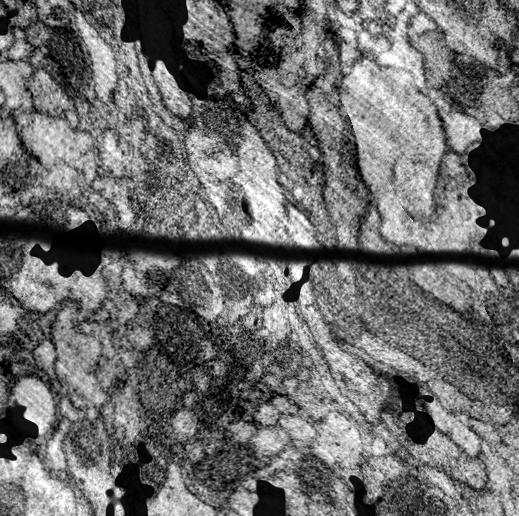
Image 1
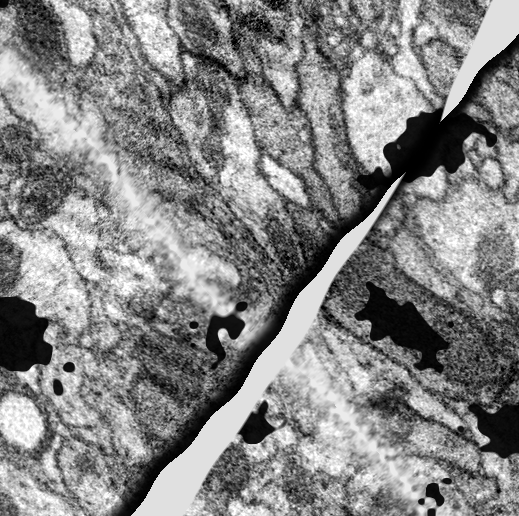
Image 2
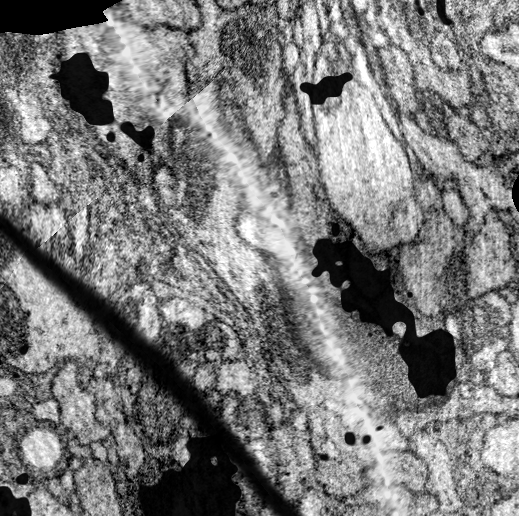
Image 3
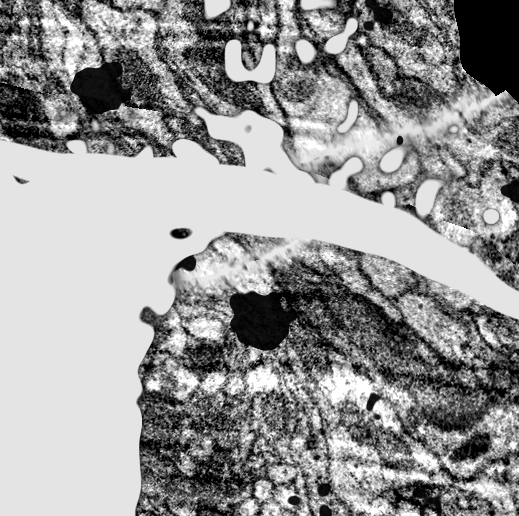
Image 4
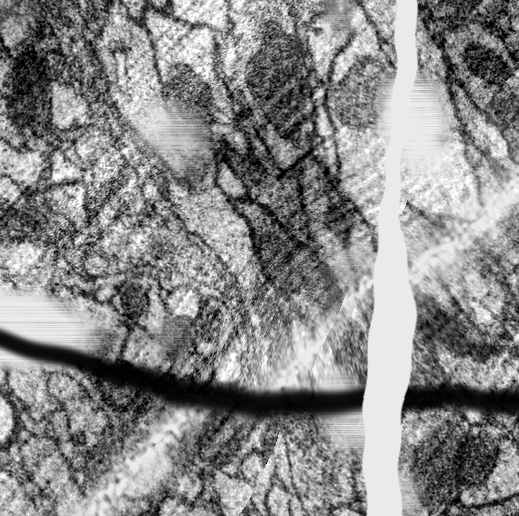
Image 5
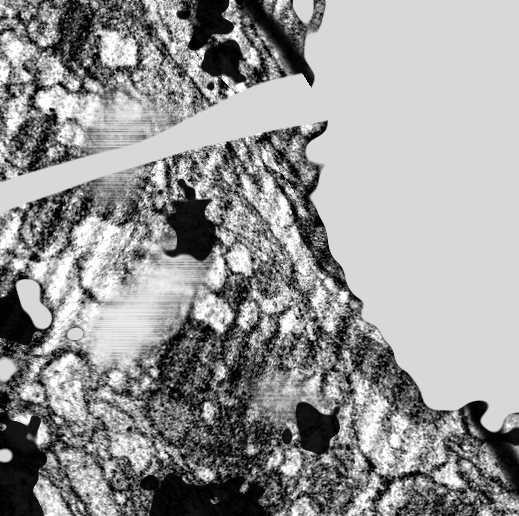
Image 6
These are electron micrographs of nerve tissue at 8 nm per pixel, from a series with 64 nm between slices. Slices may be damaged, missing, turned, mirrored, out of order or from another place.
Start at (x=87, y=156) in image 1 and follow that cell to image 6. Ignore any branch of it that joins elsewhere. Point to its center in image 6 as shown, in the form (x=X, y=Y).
(x=58, y=103)

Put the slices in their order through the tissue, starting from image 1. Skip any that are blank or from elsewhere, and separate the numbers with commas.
1, 2, 3, 4, 5, 6

